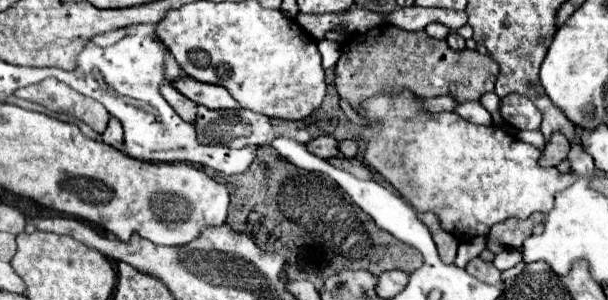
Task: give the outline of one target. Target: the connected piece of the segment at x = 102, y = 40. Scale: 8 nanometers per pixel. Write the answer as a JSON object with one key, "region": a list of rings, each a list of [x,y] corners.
{"region":[[[116,29],[116,31],[110,31],[110,33],[100,33],[100,35],[92,37],[90,41],[98,47],[108,47],[108,45],[114,45],[116,41],[120,41],[124,35],[126,35],[126,29]]]}

